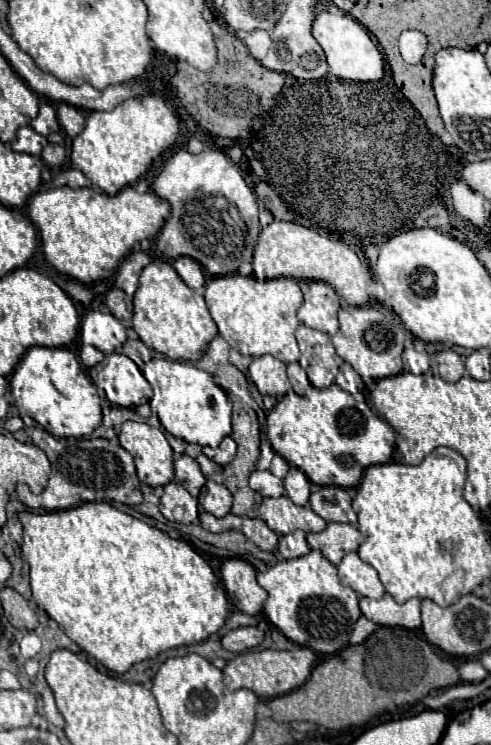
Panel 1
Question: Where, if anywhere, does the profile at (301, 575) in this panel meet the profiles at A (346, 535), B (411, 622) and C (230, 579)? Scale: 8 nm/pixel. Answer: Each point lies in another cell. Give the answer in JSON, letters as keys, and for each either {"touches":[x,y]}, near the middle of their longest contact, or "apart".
{"A":{"touches":[324,556]},"B":{"touches":[359,605]},"C":{"touches":[263,589]}}

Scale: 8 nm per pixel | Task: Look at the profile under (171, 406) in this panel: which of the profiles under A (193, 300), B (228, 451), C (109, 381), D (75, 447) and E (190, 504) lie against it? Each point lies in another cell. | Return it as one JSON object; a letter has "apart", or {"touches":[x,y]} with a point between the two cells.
{"A":{"touches":[179,360]},"B":{"touches":[218,445]},"C":{"touches":[149,385]},"D":"apart","E":"apart"}

